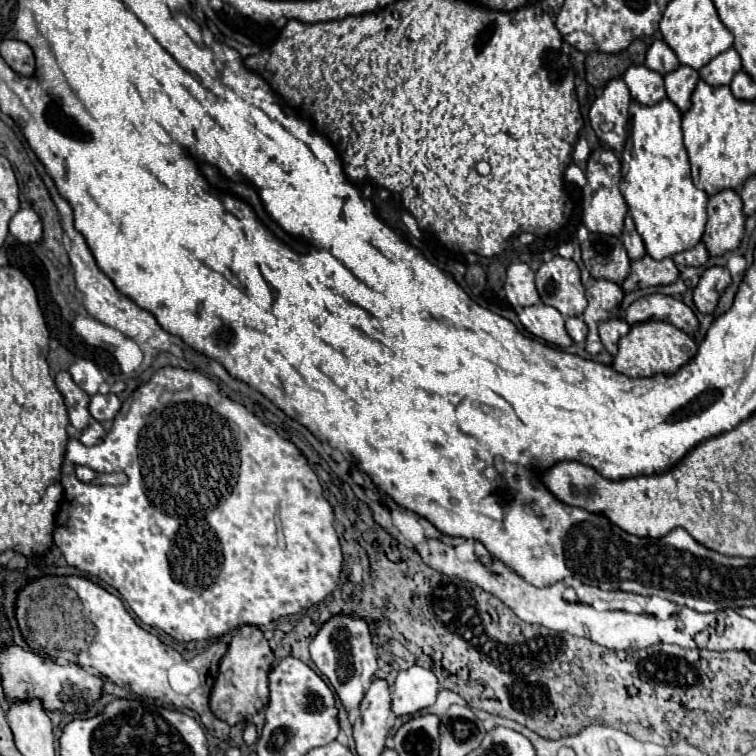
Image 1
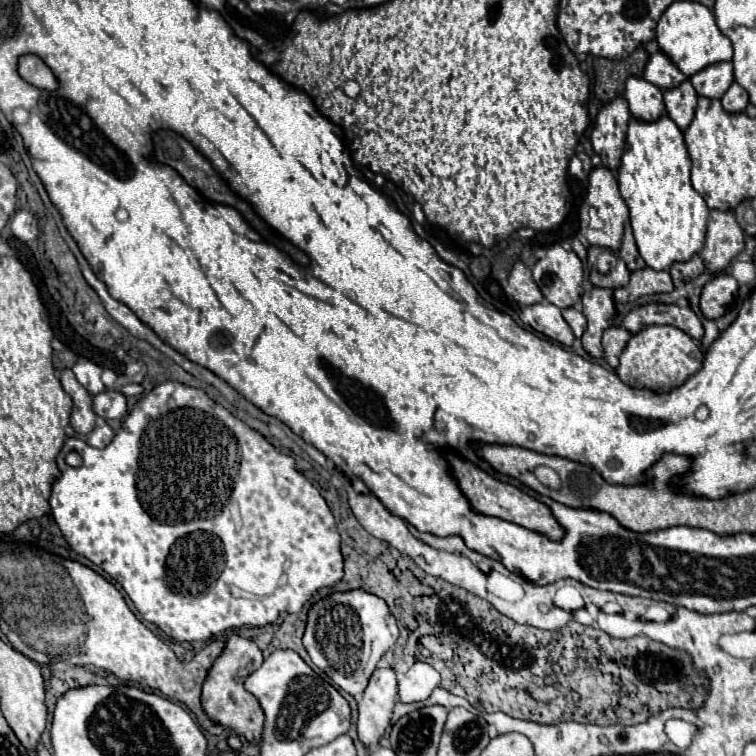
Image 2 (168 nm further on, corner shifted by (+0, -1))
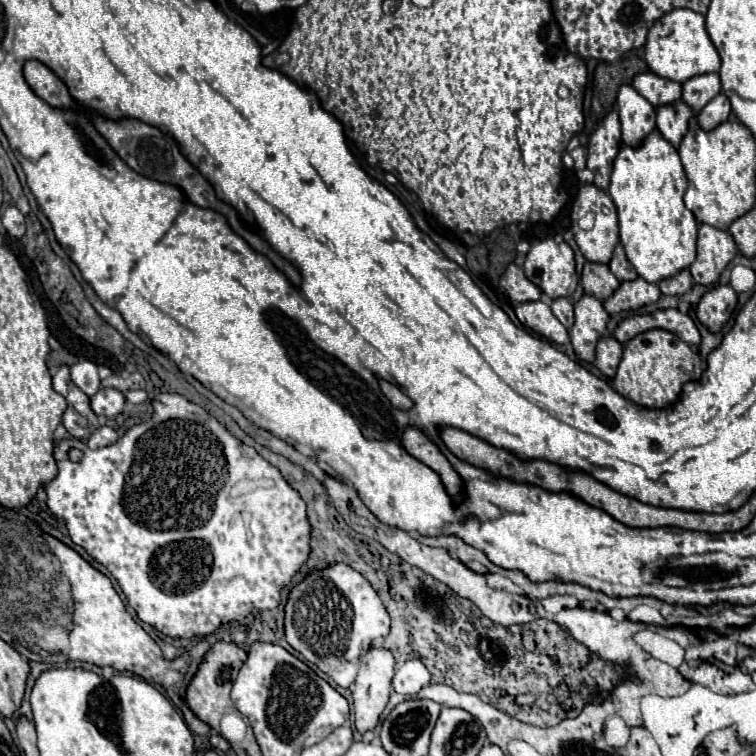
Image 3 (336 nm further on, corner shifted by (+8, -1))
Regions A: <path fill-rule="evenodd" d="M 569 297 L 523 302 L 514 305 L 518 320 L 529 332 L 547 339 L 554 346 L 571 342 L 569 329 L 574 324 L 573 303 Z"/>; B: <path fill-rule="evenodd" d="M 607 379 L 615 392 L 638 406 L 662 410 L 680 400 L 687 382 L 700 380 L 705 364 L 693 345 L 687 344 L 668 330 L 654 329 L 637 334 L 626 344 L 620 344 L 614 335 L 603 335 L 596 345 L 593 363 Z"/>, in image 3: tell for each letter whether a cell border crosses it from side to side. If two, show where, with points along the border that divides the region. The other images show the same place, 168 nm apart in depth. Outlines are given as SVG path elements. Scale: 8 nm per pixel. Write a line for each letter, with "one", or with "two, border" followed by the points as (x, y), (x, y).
A: two, border (548, 300), (547, 302), (554, 315), (568, 329)
B: two, border (623, 345), (621, 358), (610, 382)

